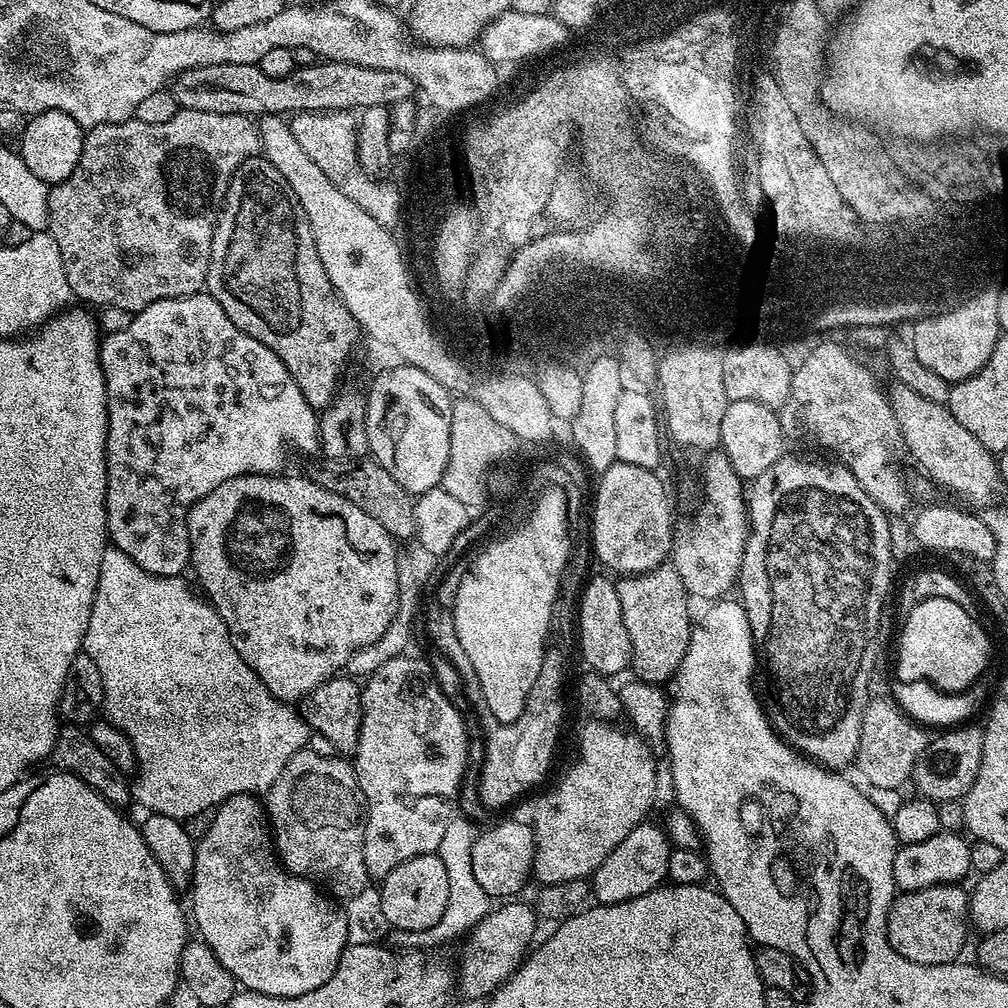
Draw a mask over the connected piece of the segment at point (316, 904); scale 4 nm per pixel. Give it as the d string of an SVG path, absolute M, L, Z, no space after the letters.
M251 792L226 798L215 809L204 837L201 840L199 837L190 885L190 916L195 931L196 928L200 931L197 932L199 939L214 950L218 962L230 970L241 989L270 996L306 994L310 990L318 990L318 986L334 974L348 944L347 926L343 915L323 900L325 897L321 889L282 867L266 819L265 805L256 800L259 799Z

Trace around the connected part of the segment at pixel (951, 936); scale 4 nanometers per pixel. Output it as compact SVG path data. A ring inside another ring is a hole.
M959 883L939 884L917 892L900 892L888 910L888 947L922 966L953 963L970 933L969 893L960 887Z

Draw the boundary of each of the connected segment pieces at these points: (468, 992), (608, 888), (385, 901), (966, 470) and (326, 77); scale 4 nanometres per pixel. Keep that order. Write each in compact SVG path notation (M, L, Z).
M504 902L501 908L493 907L487 916L470 929L463 937L464 949L460 952L458 968L458 992L468 1000L480 1000L493 995L504 981L524 963L533 947L532 935L536 932L538 917L535 907L528 904Z
M651 822L640 824L605 860L597 866L590 877L590 892L596 904L630 902L639 896L650 894L665 883L668 874L668 859L672 853L668 833Z
M436 854L430 856L415 856L414 858L410 858L406 862L402 862L398 866L394 866L394 870L390 870L390 874L384 877L378 889L381 896L382 911L384 914L386 914L386 922L393 929L398 931L426 931L430 930L432 926L438 925L439 920L442 918L442 914L445 913L447 899L450 893L449 879L446 876L446 867L443 866L442 859Z
M893 383L891 387L887 389L888 401L900 427L902 444L924 467L925 474L972 504L991 505L1002 487L997 457L982 446L982 442L978 442L978 438L974 438L974 434L970 434L970 430L966 430L945 405L922 398L910 390L910 386Z
M321 61L297 68L284 79L267 77L259 65L222 63L206 67L194 67L176 77L170 91L181 108L203 110L207 113L238 113L247 116L285 115L299 112L329 112L363 110L376 105L391 106L400 101L412 100L408 91L413 83L410 76L398 71L371 69L346 61Z

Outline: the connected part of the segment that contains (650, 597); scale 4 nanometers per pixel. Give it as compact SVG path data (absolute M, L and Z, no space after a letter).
M661 566L653 572L621 577L616 584L616 593L622 604L622 620L630 637L633 675L654 685L667 683L685 656L692 629L688 608L690 597L681 578L671 567Z

